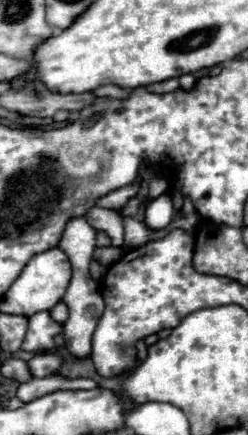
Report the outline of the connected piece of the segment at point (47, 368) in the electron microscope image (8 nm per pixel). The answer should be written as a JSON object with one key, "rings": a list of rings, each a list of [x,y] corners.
{"rings":[[[52,351],[38,353],[28,361],[28,367],[34,377],[50,377],[50,375],[58,373],[58,369],[62,367],[62,357]]]}

